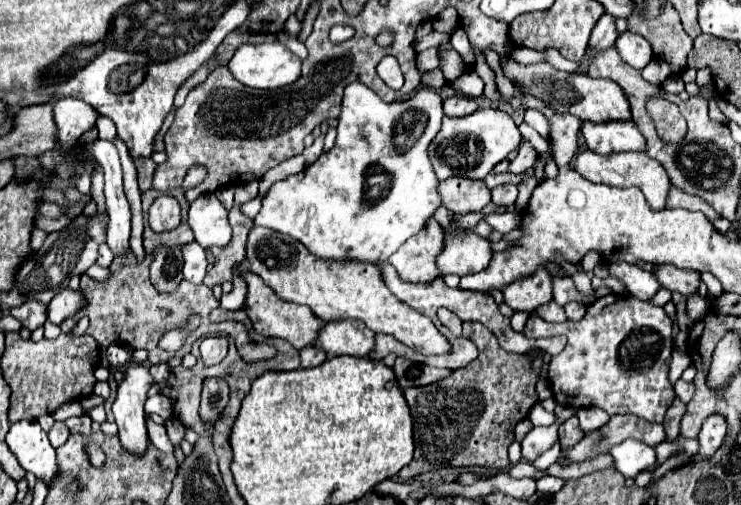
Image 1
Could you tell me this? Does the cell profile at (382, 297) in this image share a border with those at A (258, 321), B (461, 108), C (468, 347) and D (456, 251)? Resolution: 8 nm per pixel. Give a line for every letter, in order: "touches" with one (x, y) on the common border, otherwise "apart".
A: touches (280, 296)
B: apart
C: touches (451, 347)
D: apart

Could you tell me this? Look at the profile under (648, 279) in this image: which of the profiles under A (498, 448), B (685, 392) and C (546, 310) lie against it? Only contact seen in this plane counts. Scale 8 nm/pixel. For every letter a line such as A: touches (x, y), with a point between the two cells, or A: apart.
A: apart
B: apart
C: apart

